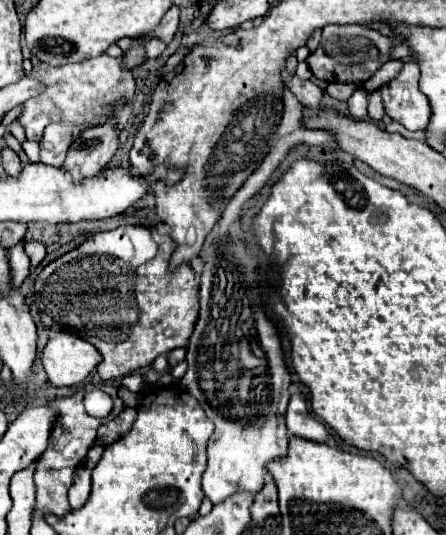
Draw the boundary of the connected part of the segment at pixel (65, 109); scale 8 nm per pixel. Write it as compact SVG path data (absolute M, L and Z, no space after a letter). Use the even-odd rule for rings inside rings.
M102 53L98 57L92 57L90 61L82 61L74 65L50 67L50 65L38 63L32 69L32 77L42 79L46 83L46 89L42 95L28 99L24 103L22 115L18 117L18 121L26 129L28 141L40 141L44 127L56 121L70 121L70 123L98 121L100 125L104 125L110 119L118 119L118 127L124 129L132 117L136 81L130 71L122 69L122 59L114 59ZM118 99L126 99L126 105L120 109L112 109L112 103Z

